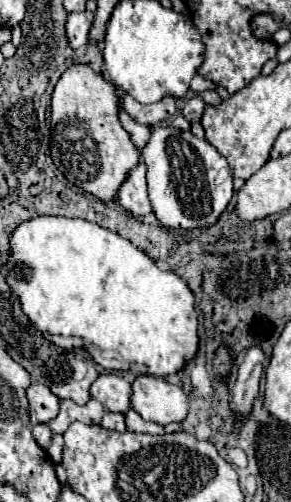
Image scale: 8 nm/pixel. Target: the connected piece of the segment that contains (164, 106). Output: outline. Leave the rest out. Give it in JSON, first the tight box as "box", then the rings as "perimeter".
{"box":[123,95,177,127],"perimeter":[[[125,95],[123,97],[123,109],[131,115],[133,121],[137,121],[141,125],[147,125],[147,127],[155,127],[155,125],[171,119],[177,113],[175,97],[163,97],[157,103],[141,105],[131,95]]]}

